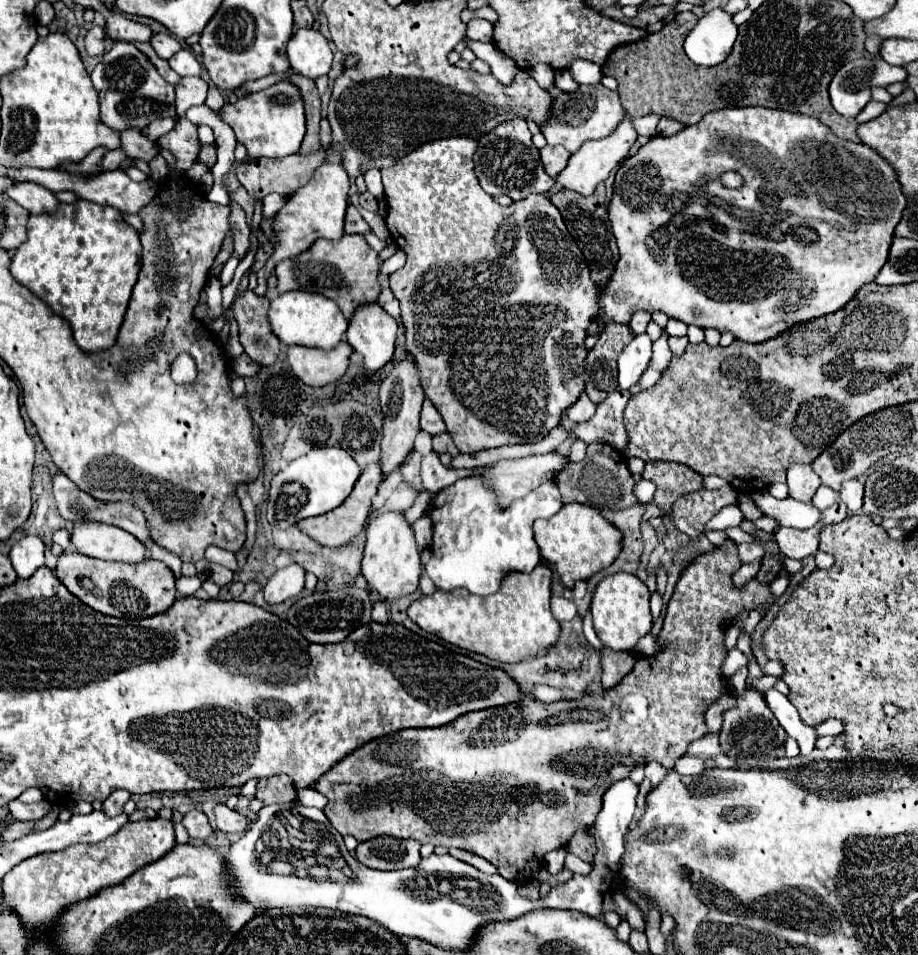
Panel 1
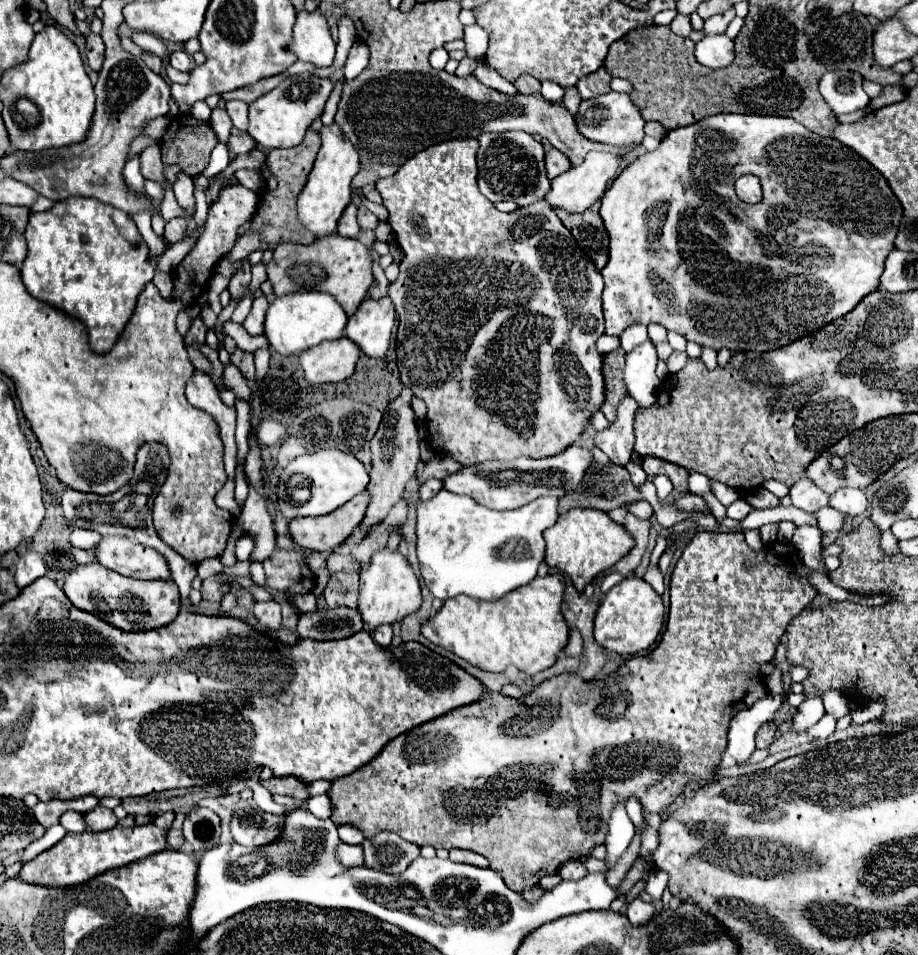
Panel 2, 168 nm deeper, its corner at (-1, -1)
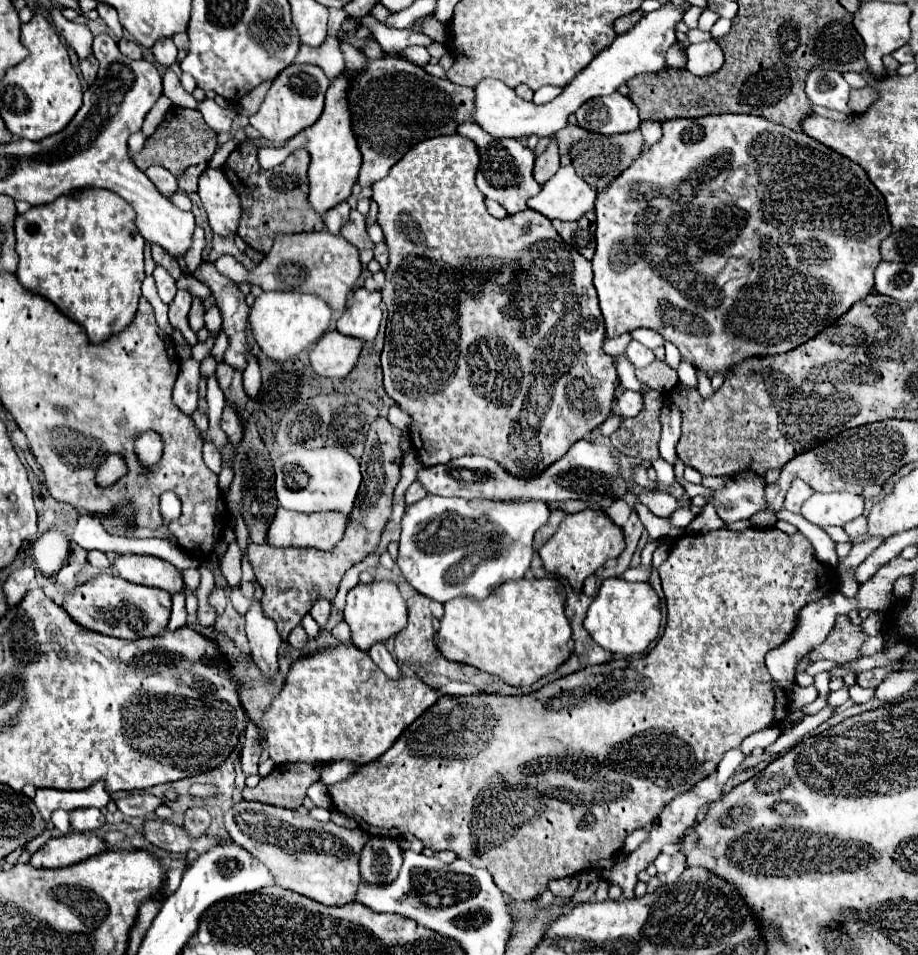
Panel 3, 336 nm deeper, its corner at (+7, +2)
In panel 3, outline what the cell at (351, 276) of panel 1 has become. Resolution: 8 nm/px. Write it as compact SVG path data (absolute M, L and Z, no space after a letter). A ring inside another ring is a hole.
M329 231L315 233L299 233L285 235L279 233L275 237L273 249L263 257L263 261L247 271L243 265L235 261L235 257L219 257L215 267L221 275L229 277L235 283L253 283L263 291L299 291L299 293L315 293L323 297L335 313L343 313L347 295L355 289L355 283L361 275L359 249L351 245L341 235L333 235Z

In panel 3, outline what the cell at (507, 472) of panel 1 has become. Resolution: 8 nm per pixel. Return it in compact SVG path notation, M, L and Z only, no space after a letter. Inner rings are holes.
M585 439L577 441L565 457L547 467L541 475L533 479L519 479L503 469L497 461L489 457L459 457L449 465L425 467L417 473L417 481L433 495L443 497L463 497L463 499L495 499L495 501L513 501L513 499L539 499L539 501L567 501L581 499L599 509L609 507L625 491L625 479L619 473L619 467L611 453L603 445L589 443Z

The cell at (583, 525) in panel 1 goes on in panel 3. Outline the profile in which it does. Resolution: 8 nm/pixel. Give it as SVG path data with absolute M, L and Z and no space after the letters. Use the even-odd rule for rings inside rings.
M585 509L579 513L565 515L557 533L545 541L539 549L539 557L543 559L543 567L549 573L557 573L569 581L573 591L581 591L583 581L595 573L605 561L615 559L625 549L623 531L605 515L601 509Z

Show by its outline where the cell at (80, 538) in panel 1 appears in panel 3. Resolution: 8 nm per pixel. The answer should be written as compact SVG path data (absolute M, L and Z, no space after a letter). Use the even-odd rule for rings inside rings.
M119 555L113 559L111 569L131 583L165 589L171 595L185 587L181 573L169 561L153 555Z

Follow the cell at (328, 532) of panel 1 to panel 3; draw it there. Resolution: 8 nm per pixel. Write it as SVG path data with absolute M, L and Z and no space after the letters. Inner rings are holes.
M277 509L267 541L275 547L315 547L329 551L341 541L345 527L347 515L343 513L297 513Z

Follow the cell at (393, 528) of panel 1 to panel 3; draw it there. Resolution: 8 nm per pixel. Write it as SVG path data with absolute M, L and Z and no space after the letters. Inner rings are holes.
M389 579L357 583L347 593L347 605L343 613L345 613L345 621L351 627L351 641L363 651L367 651L377 641L387 641L391 635L399 633L407 625L407 603L399 587Z

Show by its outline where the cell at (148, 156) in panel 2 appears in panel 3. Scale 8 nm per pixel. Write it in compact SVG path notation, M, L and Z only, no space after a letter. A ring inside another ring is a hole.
M151 165L147 171L145 171L145 175L153 181L153 185L159 189L159 193L163 193L165 197L169 197L169 195L173 195L175 191L177 191L177 181L175 181L175 177L167 171L167 169L163 169L163 167L155 167L155 165Z

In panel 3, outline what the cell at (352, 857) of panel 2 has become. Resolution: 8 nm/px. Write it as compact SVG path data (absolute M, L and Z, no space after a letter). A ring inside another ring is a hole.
M255 801L235 803L225 813L225 829L237 845L263 861L263 865L277 877L281 887L325 905L345 905L353 901L357 883L361 879L359 853L369 839L365 831L349 831L333 821L319 823L307 815Z

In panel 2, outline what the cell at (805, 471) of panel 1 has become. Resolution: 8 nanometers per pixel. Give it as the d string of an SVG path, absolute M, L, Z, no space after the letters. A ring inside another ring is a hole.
M801 478L797 480L791 490L789 490L789 496L793 500L793 506L805 510L805 512L817 512L819 508L827 506L827 500L829 496L821 492L821 488L817 488L811 480L807 478Z

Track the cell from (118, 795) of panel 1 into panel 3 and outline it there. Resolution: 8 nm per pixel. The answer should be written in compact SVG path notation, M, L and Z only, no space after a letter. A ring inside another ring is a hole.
M85 807L85 809L75 809L69 813L71 815L71 825L75 831L93 831L103 827L107 821L103 813L95 807Z

